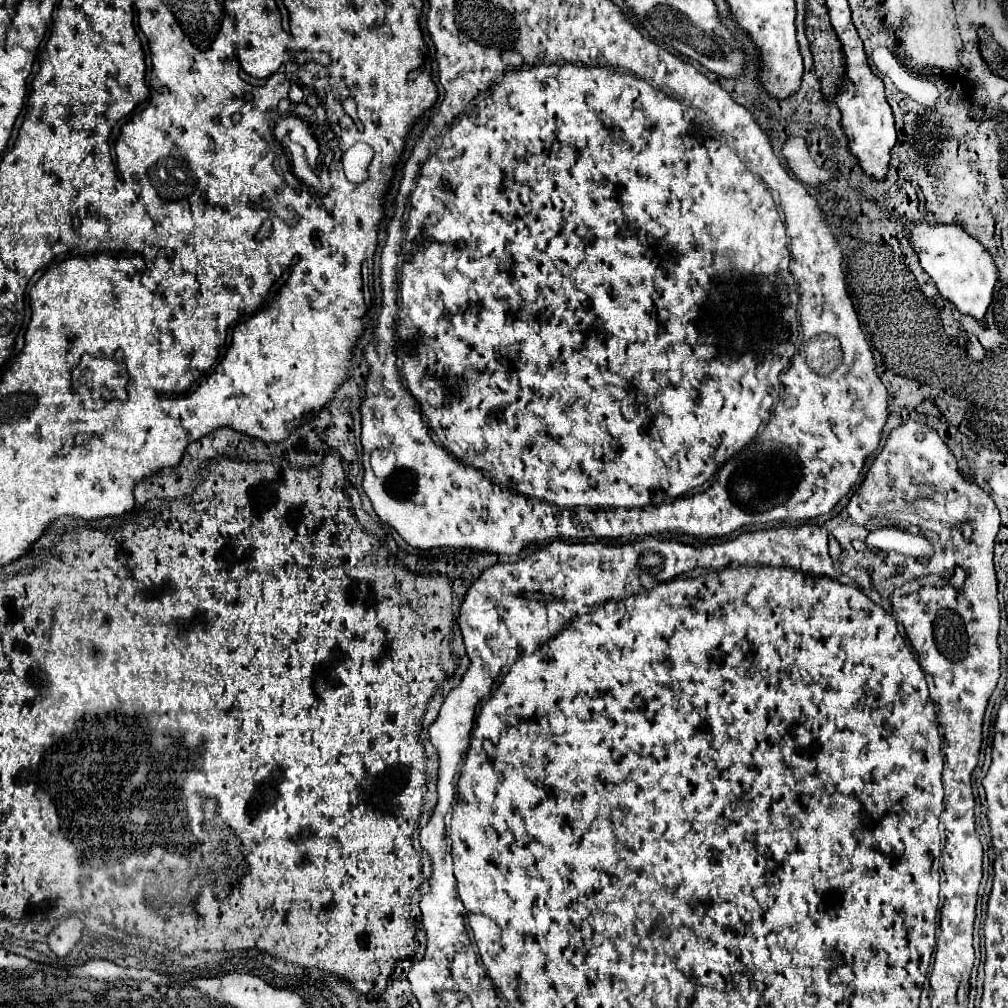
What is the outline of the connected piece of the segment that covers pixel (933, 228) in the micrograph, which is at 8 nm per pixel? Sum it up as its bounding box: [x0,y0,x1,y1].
[901,221,997,319]

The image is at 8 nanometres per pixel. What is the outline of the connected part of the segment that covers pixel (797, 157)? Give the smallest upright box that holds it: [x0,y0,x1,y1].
[783,139,835,185]

